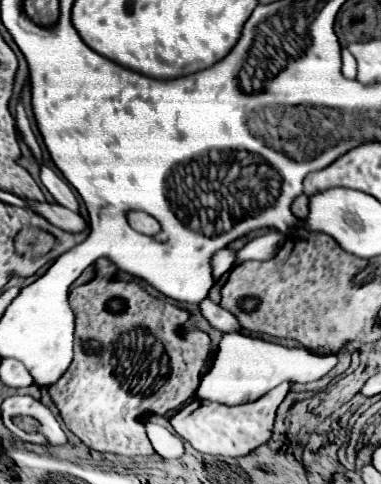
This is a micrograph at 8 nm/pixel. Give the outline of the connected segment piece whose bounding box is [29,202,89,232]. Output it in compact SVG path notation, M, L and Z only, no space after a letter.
M29 202L31 204L31 210L35 210L37 214L45 216L51 224L63 228L63 230L69 230L69 232L83 232L89 228L87 220L79 214L79 212L71 212L59 204L39 204L39 202Z

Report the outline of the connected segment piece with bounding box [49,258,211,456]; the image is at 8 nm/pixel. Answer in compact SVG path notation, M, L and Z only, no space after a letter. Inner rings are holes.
M107 258L95 262L95 278L89 284L73 288L69 294L71 308L75 312L75 358L67 372L49 388L51 400L59 408L65 426L89 448L99 452L123 454L123 456L147 456L155 454L145 426L143 414L167 414L181 408L195 396L201 382L201 368L211 350L211 338L203 330L185 332L181 326L191 318L189 310L177 308L167 300L153 298L137 284L115 280L115 264ZM113 298L123 300L123 312L111 312L109 302Z

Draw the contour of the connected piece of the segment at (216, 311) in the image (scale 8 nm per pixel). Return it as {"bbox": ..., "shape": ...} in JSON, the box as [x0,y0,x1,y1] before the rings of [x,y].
{"bbox":[201,298,241,333],"shape":[[[205,298],[201,304],[201,314],[209,320],[211,326],[215,326],[217,330],[221,330],[223,333],[239,332],[241,330],[241,324],[239,320],[225,308],[221,308],[219,304],[211,302],[209,298]]]}

